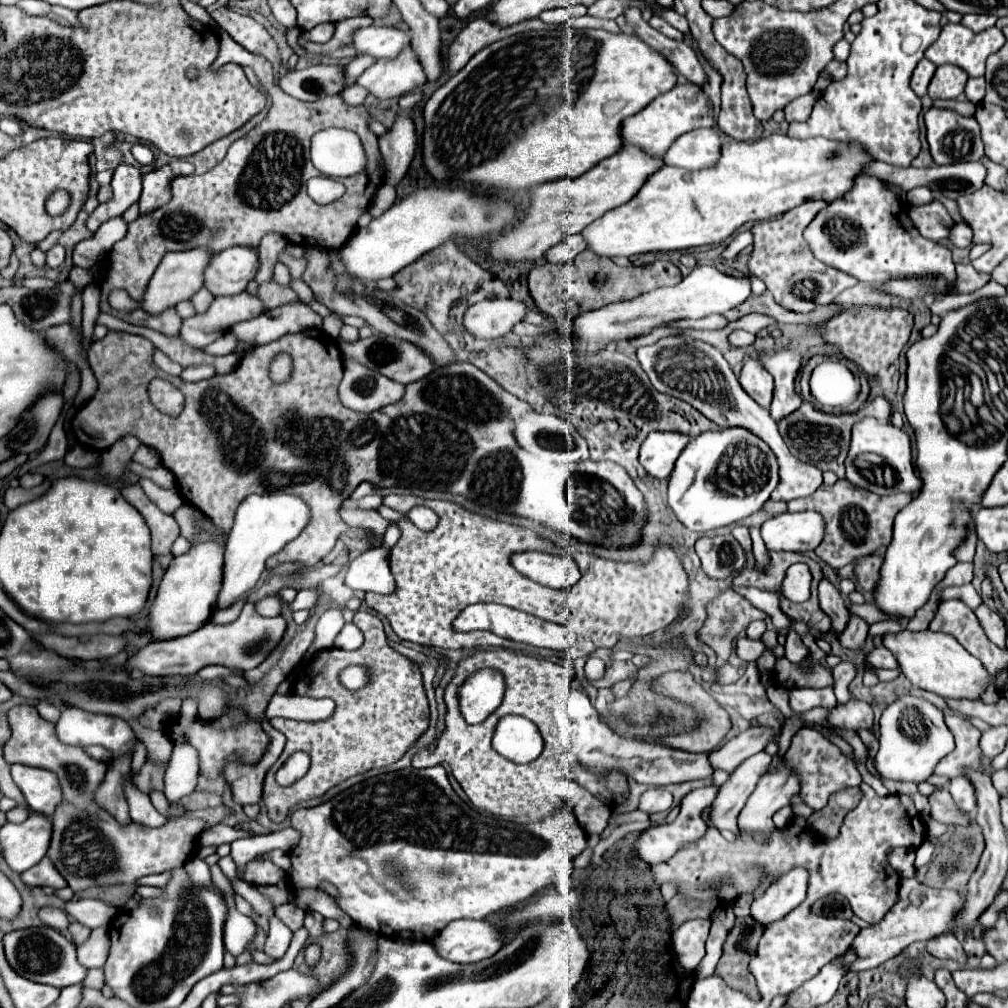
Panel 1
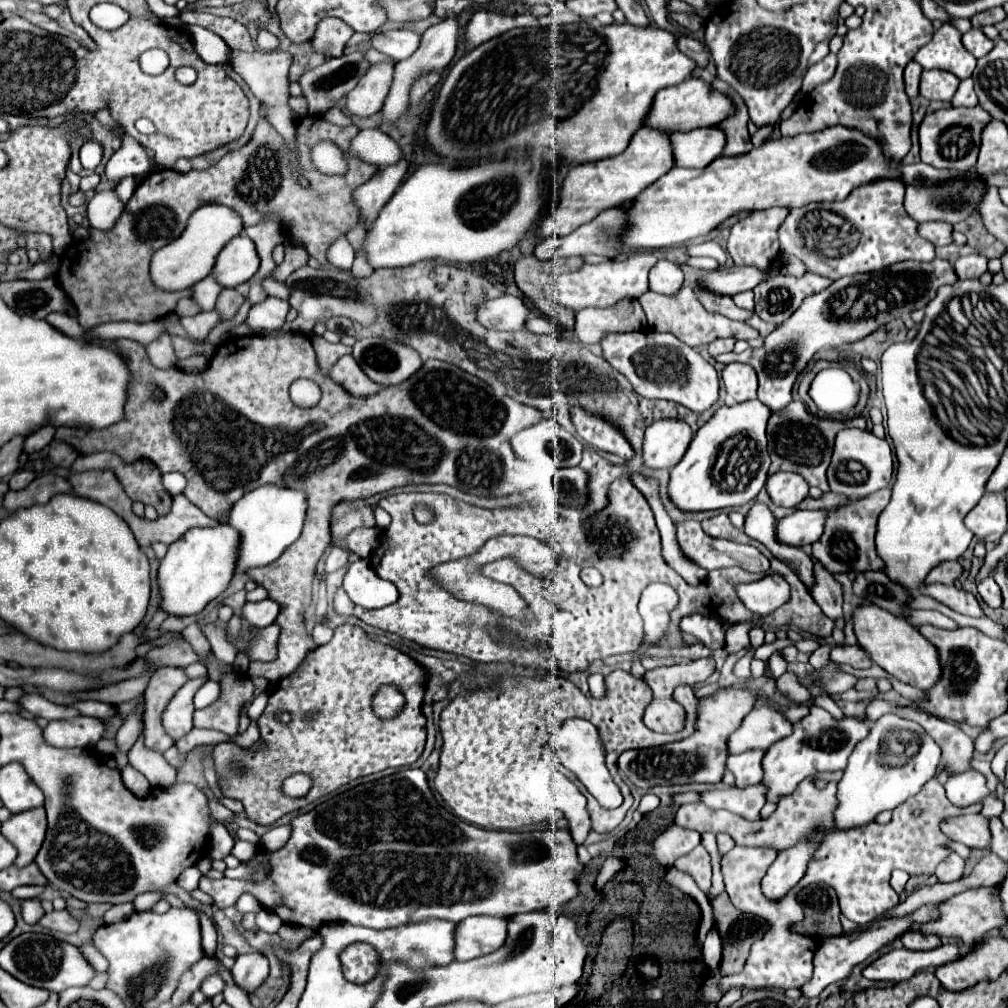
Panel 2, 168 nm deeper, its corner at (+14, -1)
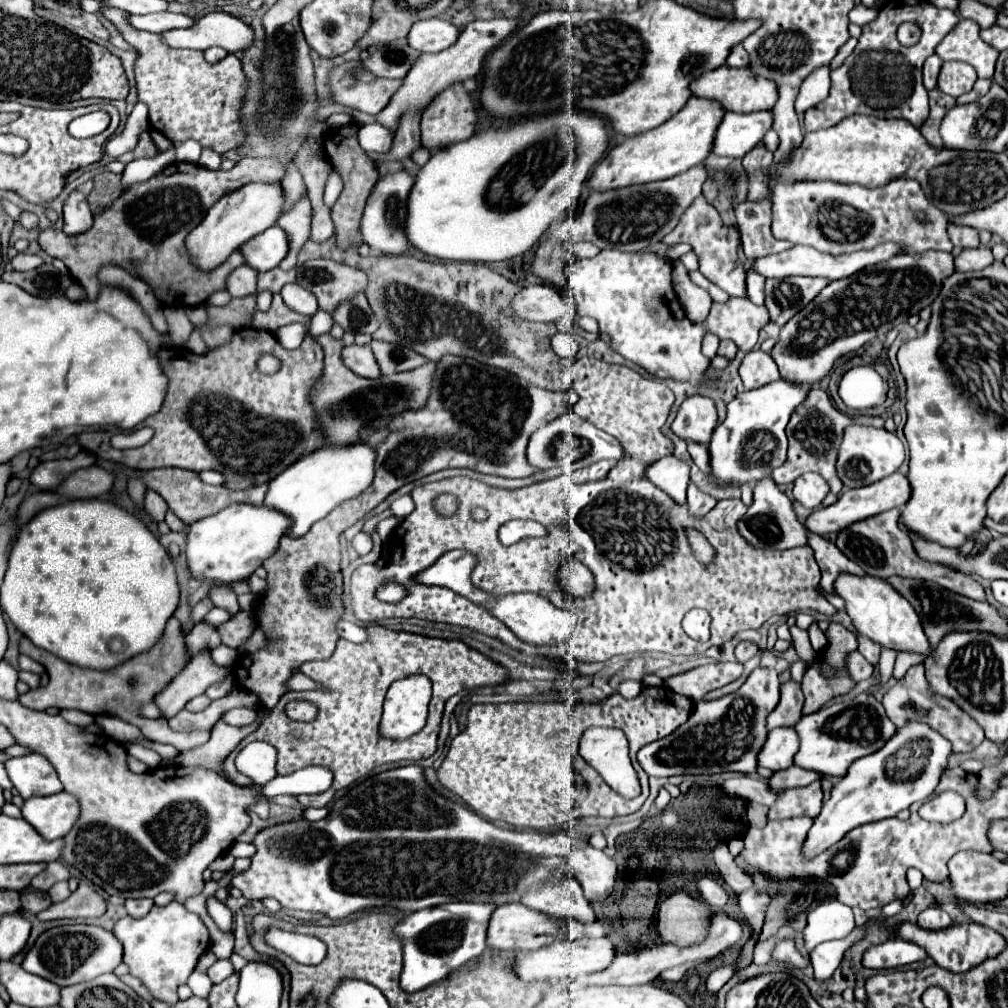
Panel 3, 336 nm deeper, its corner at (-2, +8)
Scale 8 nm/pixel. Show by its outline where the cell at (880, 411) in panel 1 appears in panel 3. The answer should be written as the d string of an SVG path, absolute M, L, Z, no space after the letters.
M812 389L808 399L794 411L788 427L786 427L786 435L788 435L788 459L776 467L772 471L772 477L778 485L786 485L786 483L794 483L800 475L808 473L808 471L814 471L818 475L822 475L826 479L826 483L830 485L830 491L834 495L840 493L842 489L842 483L840 479L836 477L836 469L834 469L834 463L836 463L836 451L840 447L840 439L842 439L842 433L844 433L844 427L848 425L874 425L874 427L882 427L884 419L882 417L850 417L846 413L840 413L826 391L822 389Z

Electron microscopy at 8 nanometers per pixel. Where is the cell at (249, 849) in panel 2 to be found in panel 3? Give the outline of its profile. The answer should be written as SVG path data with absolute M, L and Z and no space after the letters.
M234 843L230 847L230 855L234 859L238 859L238 857L252 857L254 851L256 851L256 847L252 847L252 843Z

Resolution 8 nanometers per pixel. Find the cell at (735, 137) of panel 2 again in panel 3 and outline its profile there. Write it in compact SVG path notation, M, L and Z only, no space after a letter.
M764 143L756 145L744 157L744 169L748 175L748 197L746 201L762 201L768 195L768 183L772 179L772 153L764 151Z

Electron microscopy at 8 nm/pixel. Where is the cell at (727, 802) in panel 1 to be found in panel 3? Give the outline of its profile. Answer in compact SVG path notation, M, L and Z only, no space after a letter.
M794 727L772 729L758 755L758 763L760 767L768 767L772 771L786 769L794 765L794 755L798 747L800 747L800 739Z

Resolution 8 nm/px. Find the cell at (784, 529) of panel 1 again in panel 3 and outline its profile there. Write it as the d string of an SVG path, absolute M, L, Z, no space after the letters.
M892 473L868 487L860 487L860 489L848 489L844 495L838 497L838 501L830 507L822 507L822 509L816 509L808 519L806 519L806 527L810 531L816 531L820 535L826 535L826 533L838 533L840 529L846 529L850 527L852 523L856 521L862 521L862 519L868 519L868 517L874 517L878 513L884 513L888 509L900 509L908 503L910 499L910 481L900 473Z

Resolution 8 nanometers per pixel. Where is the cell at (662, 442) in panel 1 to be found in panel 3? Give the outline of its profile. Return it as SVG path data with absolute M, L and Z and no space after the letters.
M690 395L680 405L680 411L672 423L672 431L696 443L710 443L710 435L718 425L718 411L714 399L708 395Z

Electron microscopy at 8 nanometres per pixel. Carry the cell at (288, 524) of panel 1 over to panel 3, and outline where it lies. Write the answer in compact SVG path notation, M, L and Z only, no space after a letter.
M366 443L340 445L314 451L312 455L302 457L300 461L296 461L276 479L270 481L264 505L288 513L288 517L294 519L290 537L302 537L316 521L324 519L334 507L342 505L348 499L358 497L362 491L370 487L374 479L374 461L376 461L376 449L372 449Z

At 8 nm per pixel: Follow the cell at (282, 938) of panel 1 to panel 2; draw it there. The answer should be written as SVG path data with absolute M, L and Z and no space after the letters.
M260 952L242 954L236 958L236 964L232 966L230 972L234 976L234 982L248 994L252 994L264 984L268 976L268 958Z

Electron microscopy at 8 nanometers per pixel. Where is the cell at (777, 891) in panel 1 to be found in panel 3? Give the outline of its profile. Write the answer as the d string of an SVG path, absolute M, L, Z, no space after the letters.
M908 723L906 727L898 729L898 733L880 751L854 761L848 773L834 783L828 803L824 803L822 813L814 819L808 833L804 855L810 859L812 855L826 851L830 845L840 841L854 827L896 817L898 811L908 809L912 803L928 799L936 789L940 771L944 771L948 765L950 755L950 741L940 737L938 731L932 731L928 725Z

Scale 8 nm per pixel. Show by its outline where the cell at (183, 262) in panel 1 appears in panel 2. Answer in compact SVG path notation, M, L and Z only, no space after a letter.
M206 204L198 208L190 216L182 236L154 252L150 264L152 284L164 292L178 292L178 290L192 288L192 284L204 280L210 274L222 246L228 244L234 236L238 236L242 230L244 228L240 224L240 216L236 218L236 212L232 212L232 208L220 204Z

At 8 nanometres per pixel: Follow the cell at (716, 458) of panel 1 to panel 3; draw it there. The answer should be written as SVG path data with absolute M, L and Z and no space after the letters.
M778 379L768 387L740 393L728 403L728 417L716 427L710 441L712 477L720 487L734 487L770 475L778 463L786 459L786 433L784 427L798 405L808 397L810 387Z

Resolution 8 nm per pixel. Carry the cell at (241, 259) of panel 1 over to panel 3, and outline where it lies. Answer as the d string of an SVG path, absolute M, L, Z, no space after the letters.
M272 225L264 233L252 237L240 249L244 251L246 263L250 267L256 267L258 271L270 271L288 255L288 235L282 227Z

